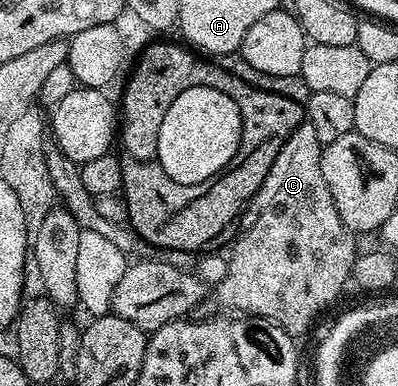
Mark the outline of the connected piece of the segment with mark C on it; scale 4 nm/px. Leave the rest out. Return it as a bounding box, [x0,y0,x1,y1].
[215,120,359,340]

